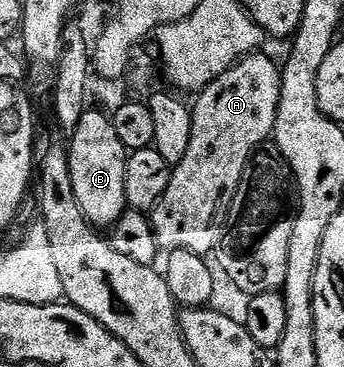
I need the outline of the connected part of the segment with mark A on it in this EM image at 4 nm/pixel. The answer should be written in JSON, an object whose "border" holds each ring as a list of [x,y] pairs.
{"border":[[[262,55],[245,56],[243,60],[224,70],[220,78],[216,78],[197,93],[198,101],[192,104],[192,138],[188,154],[184,154],[180,163],[173,165],[168,190],[149,217],[159,249],[167,253],[190,251],[204,258],[221,245],[226,215],[230,212],[230,204],[240,186],[240,178],[248,166],[250,157],[265,145],[262,144],[265,140],[269,141],[273,137],[276,126],[282,89],[282,70],[277,63],[274,65],[272,57]]]}

